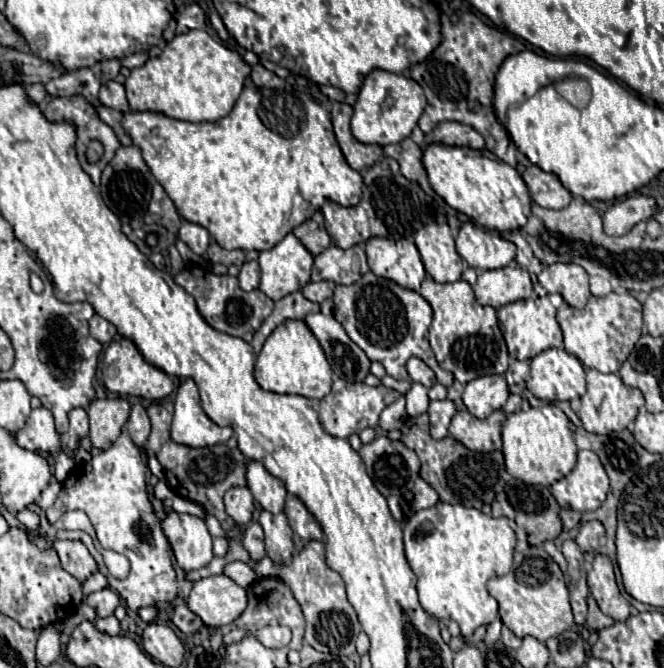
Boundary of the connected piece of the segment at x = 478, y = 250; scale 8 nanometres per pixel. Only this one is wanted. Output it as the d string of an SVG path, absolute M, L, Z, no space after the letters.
M465 222L455 238L459 256L475 270L505 268L515 260L517 246L499 232L489 232L473 222Z

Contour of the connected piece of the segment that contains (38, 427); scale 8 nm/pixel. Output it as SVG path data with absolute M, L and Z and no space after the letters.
M43 406L31 412L23 432L19 432L15 442L25 450L37 450L41 454L51 454L55 460L57 482L63 482L69 470L75 466L73 460L61 448L61 436L55 430L53 414Z

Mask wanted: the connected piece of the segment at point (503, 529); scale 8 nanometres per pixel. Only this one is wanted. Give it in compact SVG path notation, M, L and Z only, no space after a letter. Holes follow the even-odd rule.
M439 502L435 508L419 510L409 518L403 526L403 538L407 562L417 576L419 602L425 612L439 620L455 620L463 636L471 636L479 626L491 624L497 618L497 600L489 596L485 584L489 578L511 570L515 532L507 518L485 516L481 510L463 504ZM433 516L437 516L437 522L431 528Z

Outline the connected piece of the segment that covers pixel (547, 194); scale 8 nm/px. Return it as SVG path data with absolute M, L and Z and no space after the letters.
M529 166L523 172L529 196L543 208L565 208L571 202L571 192L559 182L555 174L543 172L539 166Z

